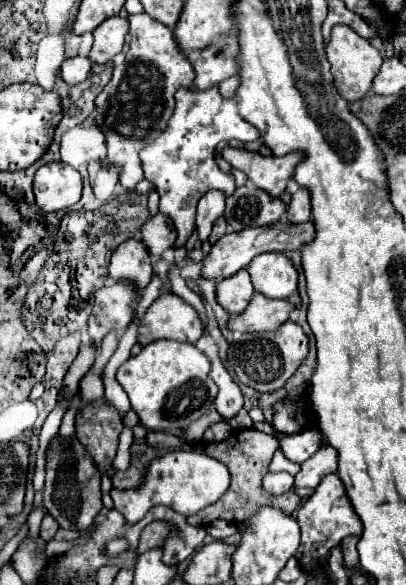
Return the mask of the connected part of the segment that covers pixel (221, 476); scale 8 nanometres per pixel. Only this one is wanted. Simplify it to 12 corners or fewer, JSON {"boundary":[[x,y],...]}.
{"boundary":[[192,451],[150,463],[136,489],[110,496],[128,523],[156,505],[184,517],[230,485],[224,463]]}

